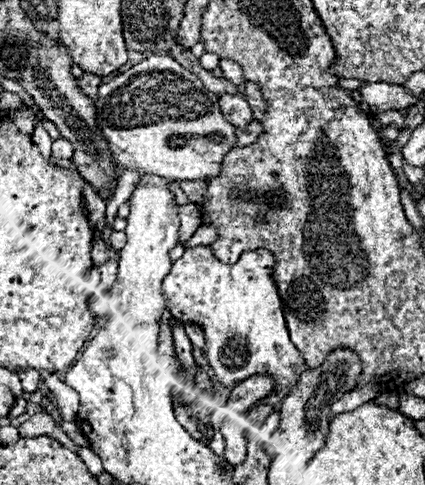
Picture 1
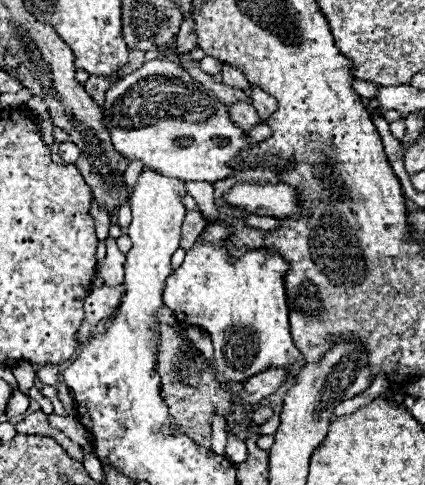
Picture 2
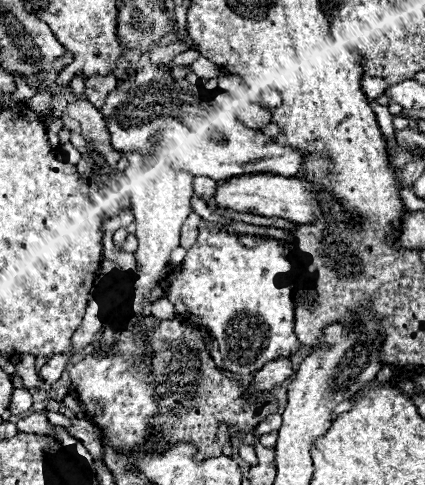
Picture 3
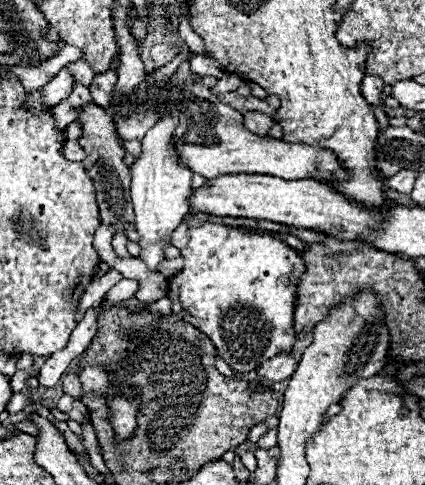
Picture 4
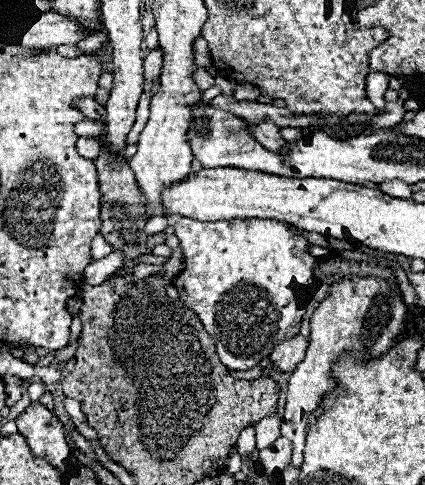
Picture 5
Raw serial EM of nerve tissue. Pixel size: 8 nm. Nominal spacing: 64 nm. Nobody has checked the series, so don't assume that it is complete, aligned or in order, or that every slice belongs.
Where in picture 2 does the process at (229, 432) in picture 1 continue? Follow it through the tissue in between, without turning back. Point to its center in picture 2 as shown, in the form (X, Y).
(236, 447)

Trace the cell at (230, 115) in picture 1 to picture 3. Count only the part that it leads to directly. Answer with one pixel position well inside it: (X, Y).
(255, 118)

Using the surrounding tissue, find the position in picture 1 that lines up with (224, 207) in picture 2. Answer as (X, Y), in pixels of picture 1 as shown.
(221, 204)

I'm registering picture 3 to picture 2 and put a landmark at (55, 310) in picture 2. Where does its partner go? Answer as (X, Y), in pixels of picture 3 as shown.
(58, 308)

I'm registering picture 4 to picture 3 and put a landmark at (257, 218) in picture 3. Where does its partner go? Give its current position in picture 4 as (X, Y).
(254, 220)

